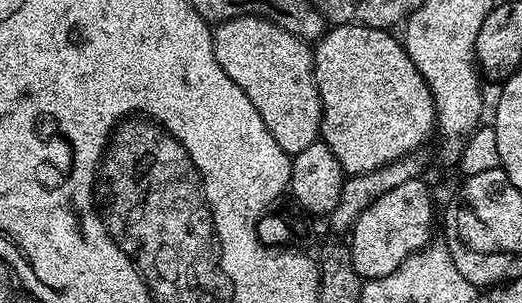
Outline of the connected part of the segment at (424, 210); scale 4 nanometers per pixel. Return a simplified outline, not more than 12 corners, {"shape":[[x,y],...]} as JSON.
{"shape":[[419,178],[392,186],[349,233],[363,281],[431,243],[436,201]]}

